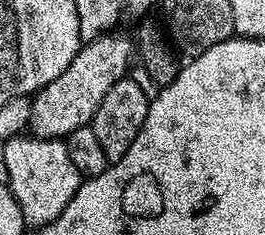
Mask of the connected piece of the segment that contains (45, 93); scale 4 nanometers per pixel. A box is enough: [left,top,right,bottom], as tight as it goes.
[30,32,133,139]

